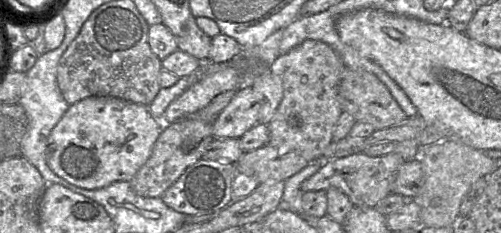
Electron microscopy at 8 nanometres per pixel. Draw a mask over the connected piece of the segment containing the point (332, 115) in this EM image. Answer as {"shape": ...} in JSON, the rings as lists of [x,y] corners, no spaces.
{"shape":[[[307,39],[280,55],[269,69],[280,78],[283,97],[267,124],[270,136],[268,145],[281,153],[295,151],[309,163],[317,162],[332,142],[333,130],[343,112],[339,87],[346,68],[335,50],[319,40]]]}

